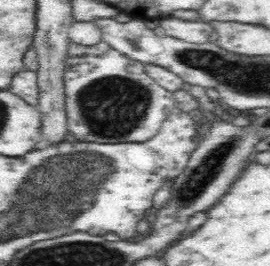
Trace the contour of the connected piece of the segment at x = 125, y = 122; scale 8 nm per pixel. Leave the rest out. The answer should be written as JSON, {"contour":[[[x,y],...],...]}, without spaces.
{"contour":[[[102,40],[89,45],[70,41],[63,58],[63,66],[65,69],[61,84],[64,91],[64,108],[68,116],[68,130],[80,142],[116,144],[124,140],[148,140],[159,131],[164,117],[175,106],[171,91],[156,84],[144,71],[143,63],[126,56]]]}

